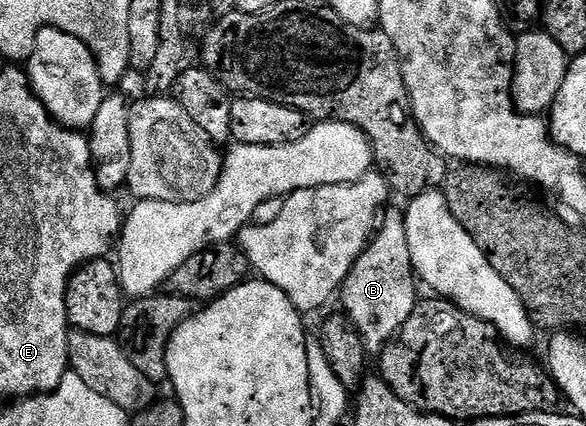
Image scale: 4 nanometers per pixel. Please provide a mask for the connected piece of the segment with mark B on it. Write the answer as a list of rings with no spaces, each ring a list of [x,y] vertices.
[[[400,210],[388,211],[384,212],[385,220],[383,215],[379,230],[370,238],[365,252],[359,256],[341,282],[339,292],[339,300],[345,306],[344,314],[361,334],[365,350],[369,353],[384,351],[385,345],[401,332],[403,325],[407,325],[407,317],[411,317],[419,301],[419,283],[411,261],[411,245],[407,245],[405,216]]]

